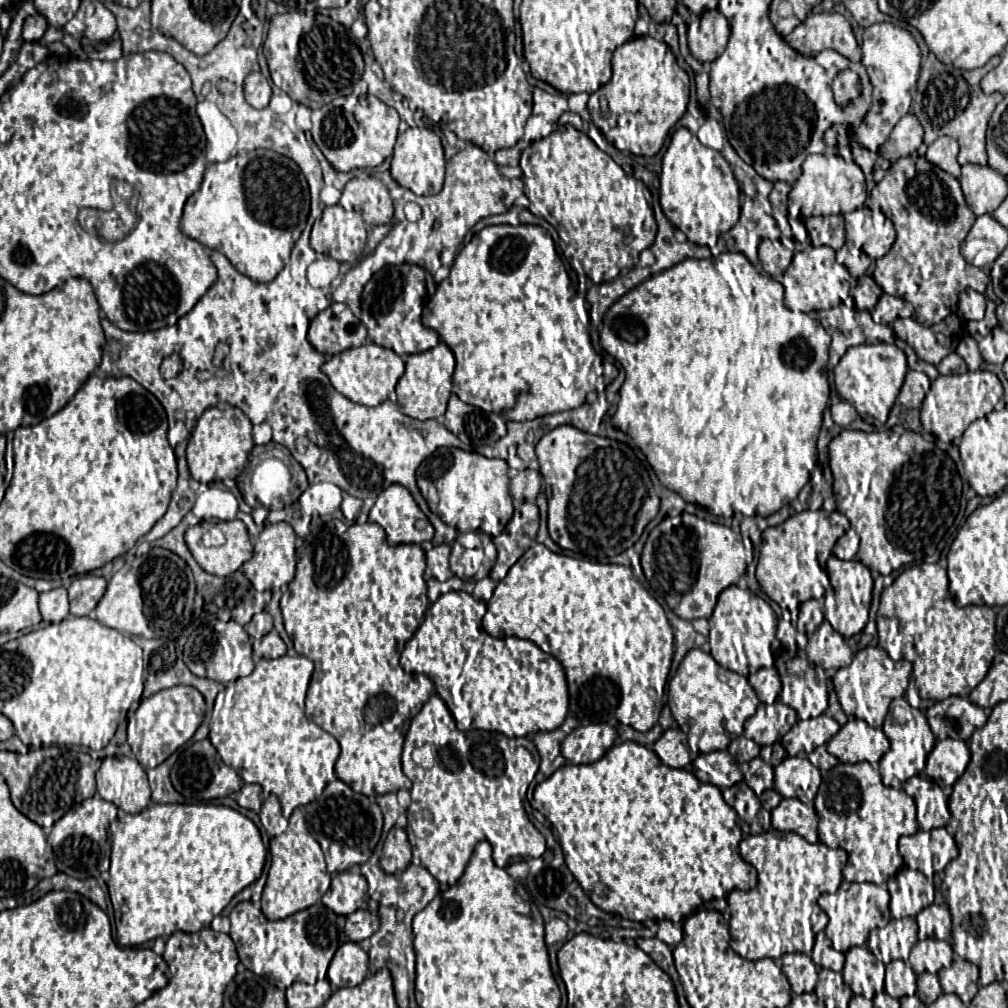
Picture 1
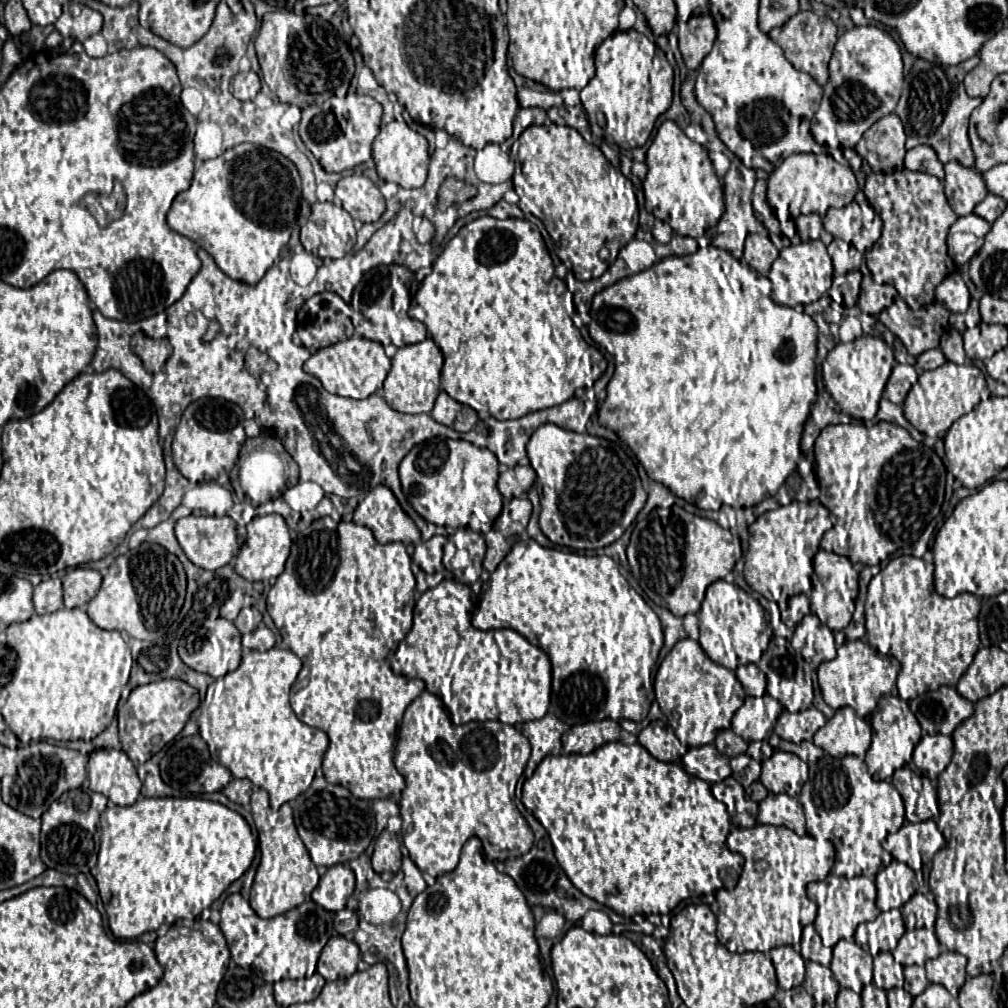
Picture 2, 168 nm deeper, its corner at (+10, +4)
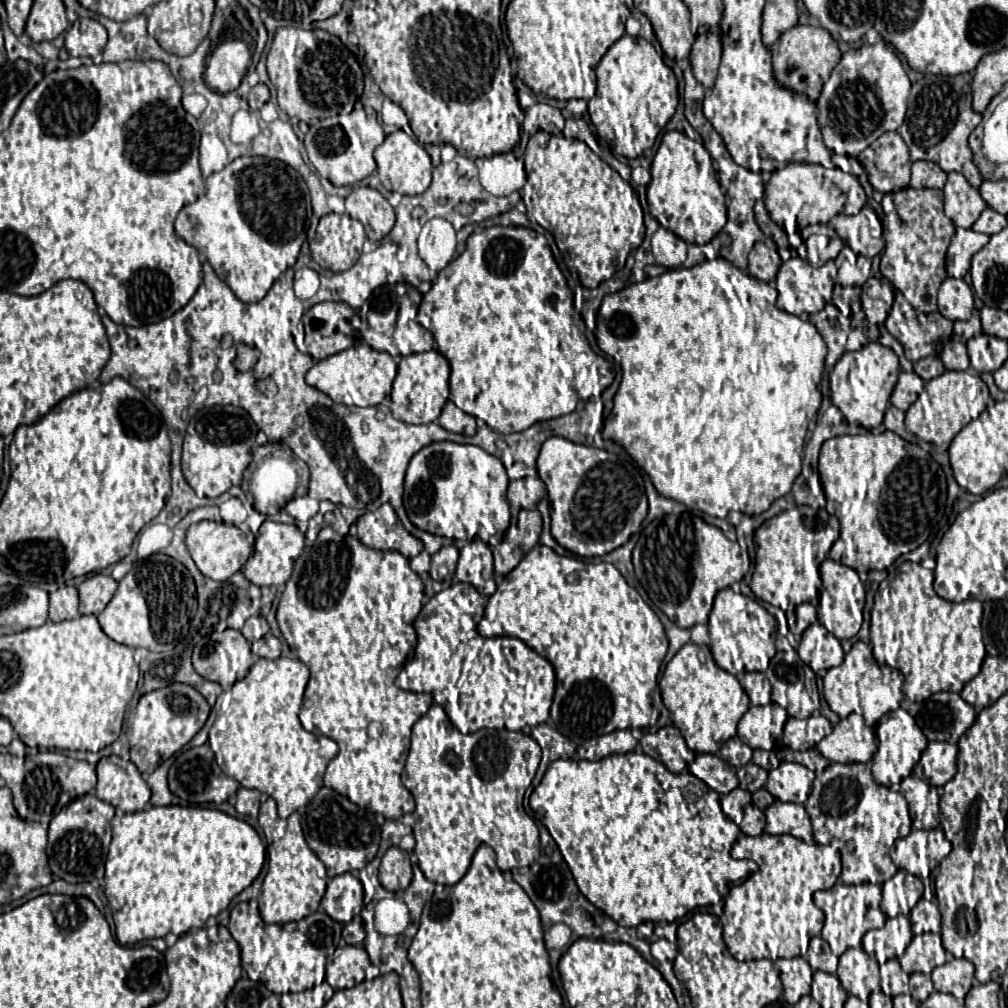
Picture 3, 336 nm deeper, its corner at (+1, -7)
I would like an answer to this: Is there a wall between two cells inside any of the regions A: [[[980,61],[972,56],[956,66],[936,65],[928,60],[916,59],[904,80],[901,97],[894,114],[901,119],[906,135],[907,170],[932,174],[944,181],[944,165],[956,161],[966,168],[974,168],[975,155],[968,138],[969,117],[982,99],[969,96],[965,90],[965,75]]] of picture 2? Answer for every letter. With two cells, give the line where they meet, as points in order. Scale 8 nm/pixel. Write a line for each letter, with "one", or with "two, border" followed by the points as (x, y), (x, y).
A: two, border (906, 149), (920, 144), (927, 145), (943, 165)

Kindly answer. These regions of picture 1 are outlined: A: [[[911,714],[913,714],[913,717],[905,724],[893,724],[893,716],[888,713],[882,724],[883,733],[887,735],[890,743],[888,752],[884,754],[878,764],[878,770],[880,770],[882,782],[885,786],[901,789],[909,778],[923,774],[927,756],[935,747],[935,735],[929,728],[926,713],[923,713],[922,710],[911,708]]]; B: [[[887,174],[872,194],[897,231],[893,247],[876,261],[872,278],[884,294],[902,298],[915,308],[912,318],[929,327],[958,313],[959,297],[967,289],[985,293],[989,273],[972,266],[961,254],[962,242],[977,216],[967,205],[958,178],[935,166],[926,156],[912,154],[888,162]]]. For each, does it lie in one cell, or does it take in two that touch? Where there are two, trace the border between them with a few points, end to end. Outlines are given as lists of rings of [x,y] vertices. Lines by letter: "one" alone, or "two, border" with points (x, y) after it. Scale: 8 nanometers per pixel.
A: one
B: one

